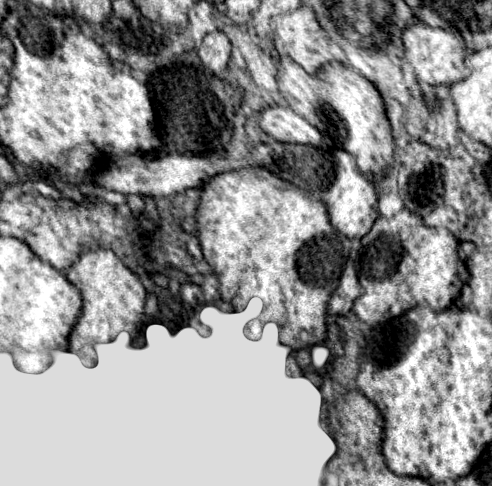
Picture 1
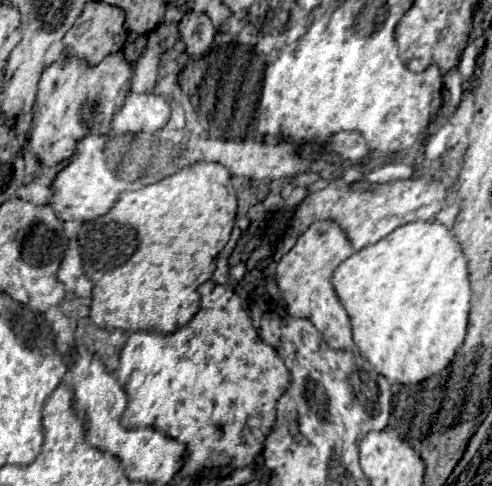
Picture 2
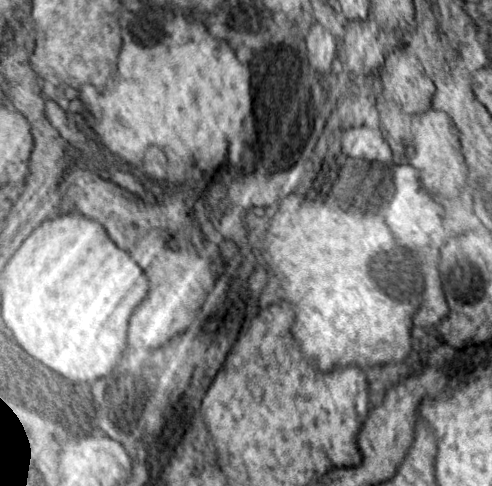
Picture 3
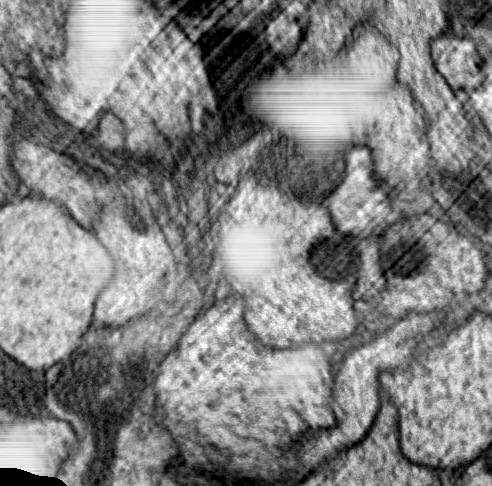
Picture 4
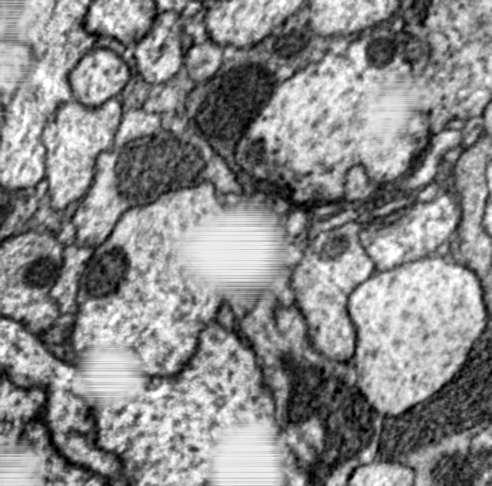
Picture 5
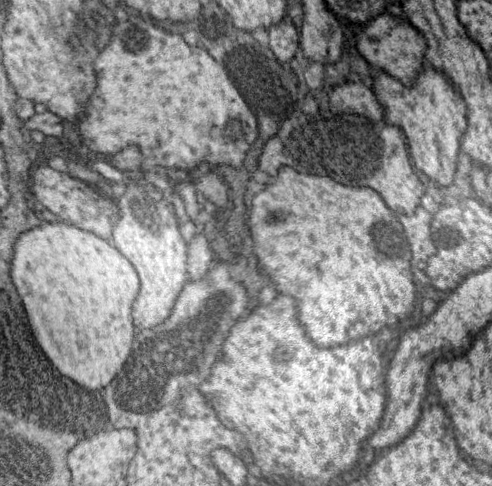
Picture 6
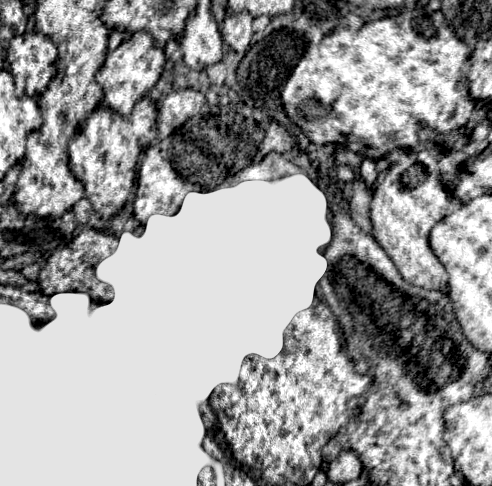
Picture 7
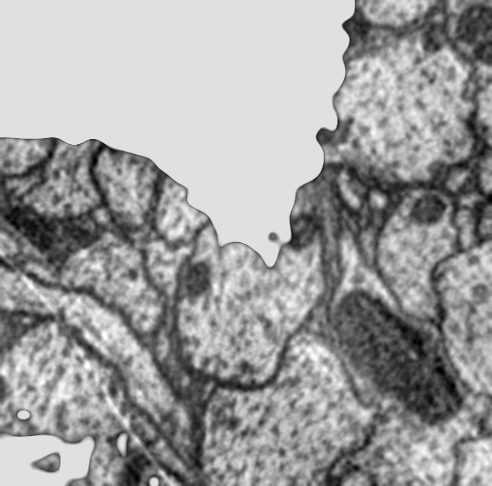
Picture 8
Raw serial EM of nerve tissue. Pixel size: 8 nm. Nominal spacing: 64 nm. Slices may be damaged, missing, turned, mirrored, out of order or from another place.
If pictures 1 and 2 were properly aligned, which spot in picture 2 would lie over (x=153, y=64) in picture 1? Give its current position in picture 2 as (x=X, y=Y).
(x=258, y=44)

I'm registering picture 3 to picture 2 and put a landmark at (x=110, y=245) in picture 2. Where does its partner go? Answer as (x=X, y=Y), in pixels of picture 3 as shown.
(x=396, y=271)

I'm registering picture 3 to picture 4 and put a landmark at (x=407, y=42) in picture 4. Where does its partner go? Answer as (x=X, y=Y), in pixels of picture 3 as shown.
(x=444, y=77)

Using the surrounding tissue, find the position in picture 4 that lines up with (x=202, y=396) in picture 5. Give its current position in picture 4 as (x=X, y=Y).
(x=231, y=365)

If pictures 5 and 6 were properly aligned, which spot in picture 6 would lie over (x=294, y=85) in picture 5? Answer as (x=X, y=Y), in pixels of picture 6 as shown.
(x=207, y=62)

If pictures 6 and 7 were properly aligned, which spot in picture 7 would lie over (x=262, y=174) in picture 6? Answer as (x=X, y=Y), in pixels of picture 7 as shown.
(x=296, y=151)

